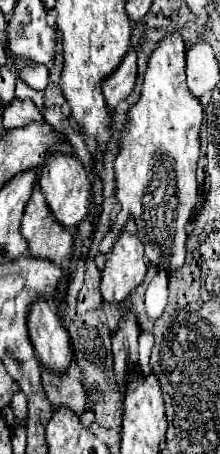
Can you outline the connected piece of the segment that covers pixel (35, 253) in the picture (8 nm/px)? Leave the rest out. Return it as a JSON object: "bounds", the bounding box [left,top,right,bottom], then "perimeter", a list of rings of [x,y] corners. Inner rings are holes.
{"bounds":[20,181,72,269],"perimeter":[[[38,181],[34,183],[30,203],[26,203],[20,229],[30,245],[32,257],[46,257],[58,263],[62,269],[70,265],[72,233],[62,227],[50,213],[50,207],[42,197]]]}

